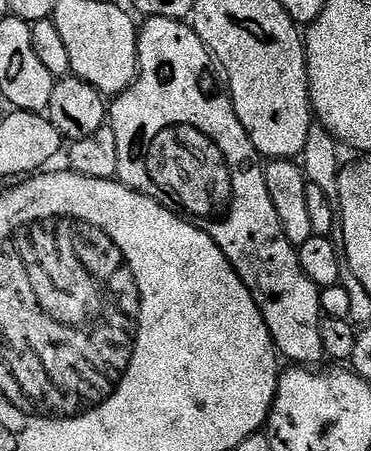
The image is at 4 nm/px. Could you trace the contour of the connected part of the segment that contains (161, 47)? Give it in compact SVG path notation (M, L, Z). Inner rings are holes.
M150 17L140 26L137 35L137 77L133 81L130 89L124 89L112 98L111 104L107 109L107 124L115 131L115 140L119 147L119 171L116 180L129 189L134 189L137 193L147 195L151 199L158 201L167 211L178 213L185 221L191 222L195 227L199 227L227 255L231 267L239 275L241 282L251 291L259 311L263 315L263 323L267 323L267 331L273 340L273 347L277 350L282 358L285 357L297 367L317 367L320 361L326 360L323 351L323 338L319 336L319 327L321 326L322 311L319 303L321 290L303 271L303 267L297 258L297 249L287 239L287 235L281 226L279 215L275 211L275 203L271 203L271 195L267 195L267 183L265 182L265 170L263 168L262 158L259 156L256 147L251 143L243 123L235 115L233 101L229 98L228 92L224 88L217 86L217 81L213 78L213 69L215 73L215 62L210 54L209 49L199 39L199 35L193 30L192 24L185 21L176 21L175 19L163 19L162 17Z

